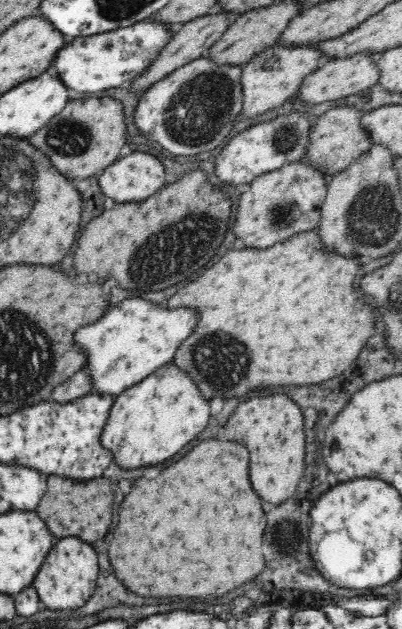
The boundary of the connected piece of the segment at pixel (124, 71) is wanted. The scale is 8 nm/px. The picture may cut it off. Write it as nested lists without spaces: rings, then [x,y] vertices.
[[[152,18],[137,21],[125,28],[101,32],[85,38],[75,38],[55,58],[55,68],[63,84],[75,93],[101,93],[104,90],[128,85],[142,75],[171,42],[178,27]]]

